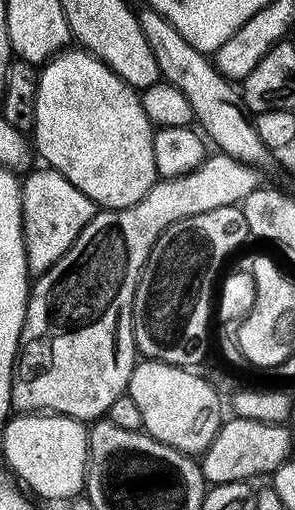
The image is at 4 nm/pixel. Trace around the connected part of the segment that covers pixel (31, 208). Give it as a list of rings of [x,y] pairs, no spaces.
[[[39,166],[36,172],[28,171],[22,177],[23,189],[23,237],[27,239],[27,271],[32,277],[38,278],[59,261],[77,242],[77,234],[89,226],[94,218],[97,205],[92,202],[65,174],[61,174],[56,168]]]

